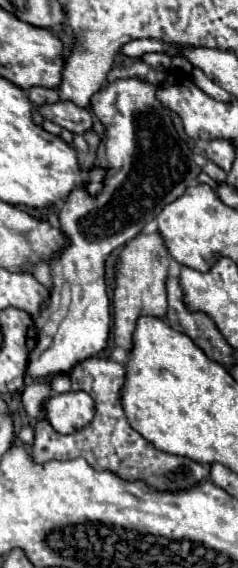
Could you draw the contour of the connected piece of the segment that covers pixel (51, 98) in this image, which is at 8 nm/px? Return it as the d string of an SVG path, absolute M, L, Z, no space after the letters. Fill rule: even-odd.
M34 86L28 90L28 98L34 106L40 106L40 104L54 104L58 102L58 92L54 88L42 88L42 86Z

